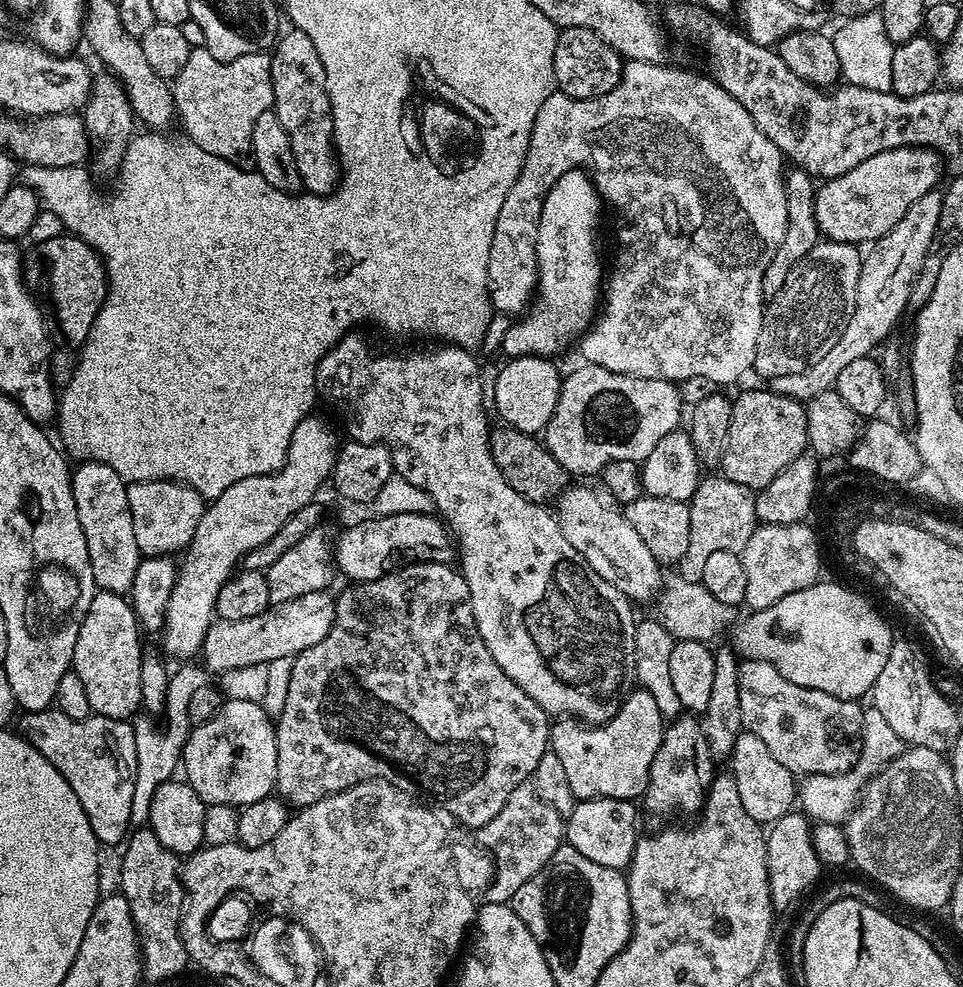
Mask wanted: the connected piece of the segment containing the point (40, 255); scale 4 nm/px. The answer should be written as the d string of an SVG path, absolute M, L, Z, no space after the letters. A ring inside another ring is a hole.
M75 234L50 238L50 242L42 242L31 250L33 252L26 256L26 276L37 293L48 292L48 300L56 311L56 317L50 320L51 331L65 336L69 349L79 349L90 334L90 326L94 326L94 318L108 293L104 262Z

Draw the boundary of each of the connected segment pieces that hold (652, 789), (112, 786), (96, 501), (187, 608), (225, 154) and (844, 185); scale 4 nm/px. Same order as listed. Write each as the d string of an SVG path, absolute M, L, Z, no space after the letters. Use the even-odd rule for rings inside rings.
M680 714L665 727L662 746L658 746L658 754L654 754L648 788L642 797L645 810L650 815L664 820L660 822L675 821L672 820L675 816L695 817L704 807L708 787L712 785L712 767L714 761L708 753L703 723L695 715Z
M55 706L24 712L19 720L19 735L46 757L50 766L70 782L70 790L78 794L78 802L82 802L82 810L86 810L86 818L90 818L90 830L94 830L101 845L123 845L130 832L137 729L129 721L95 714L85 720L66 718Z
M97 460L77 463L71 469L71 474L74 506L78 506L78 522L82 526L82 534L86 534L86 554L90 554L91 583L97 584L95 587L101 592L131 593L134 574L142 557L138 550L138 541L134 538L134 518L130 518L128 484L108 464Z
M305 414L296 421L290 438L288 457L277 472L254 478L242 478L242 482L234 482L234 486L222 490L220 497L205 507L202 518L198 522L198 530L194 530L194 538L182 553L184 561L182 559L179 561L174 590L170 590L170 602L166 602L162 648L167 655L169 652L170 655L177 656L177 661L184 662L192 658L190 656L195 652L197 655L203 649L204 639L216 616L218 590L222 590L224 583L237 571L244 556L250 554L254 546L262 546L270 542L270 538L274 538L276 531L286 523L286 518L290 518L290 514L298 514L302 506L311 504L317 499L316 491L323 484L329 483L332 468L336 465L337 451L338 439L336 440L335 434L332 433L331 426L326 421L319 420L316 414Z
M206 47L194 48L182 74L171 81L172 102L178 124L184 127L183 135L192 143L202 146L210 154L220 156L232 164L240 164L251 153L254 121L273 107L272 103L272 58L268 52L246 54L233 60L216 60Z
M895 148L882 150L854 170L846 170L833 180L823 181L816 189L814 214L821 237L839 244L863 245L882 238L906 213L912 202L941 183L942 157L932 148Z

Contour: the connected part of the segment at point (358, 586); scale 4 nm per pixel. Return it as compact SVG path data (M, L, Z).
M431 562L408 564L405 568L397 568L394 572L387 572L386 575L377 580L356 582L348 587L352 588L346 589L341 596L337 595L335 597L336 623L333 624L330 634L326 634L326 638L322 638L322 642L317 642L315 646L310 646L310 650L302 650L302 654L298 654L291 661L290 667L292 667L292 669L288 672L288 689L284 692L284 705L280 708L280 717L277 715L274 720L276 749L278 750L278 770L276 771L276 787L274 789L275 795L279 796L285 804L291 806L293 809L299 810L310 806L314 802L324 800L327 796L334 795L335 792L352 788L355 784L383 782L393 785L400 790L408 790L404 788L417 788L422 795L429 796L429 798L424 798L431 801L433 805L443 809L449 817L452 815L454 819L461 820L466 827L472 828L472 830L479 830L482 826L486 826L486 822L490 822L490 818L494 818L494 814L498 814L498 810L502 810L502 806L506 806L506 798L510 798L510 794L514 794L514 790L518 790L520 784L529 783L532 771L538 766L538 762L542 762L542 754L549 751L550 717L548 713L542 710L542 706L538 706L538 702L534 702L534 698L530 698L530 694L526 694L526 690L522 690L522 686L518 686L518 682L514 682L505 674L502 670L502 666L498 666L498 662L494 662L490 650L486 650L486 642L482 642L482 638L478 634L478 626L476 625L474 610L470 602L470 590L466 586L463 576L460 575L455 567L446 564L433 564Z

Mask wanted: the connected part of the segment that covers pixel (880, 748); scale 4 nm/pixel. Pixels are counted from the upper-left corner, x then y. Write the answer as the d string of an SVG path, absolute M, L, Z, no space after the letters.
M871 706L864 708L864 719L860 722L858 737L858 755L852 769L842 772L839 776L830 774L814 774L803 777L798 784L798 808L808 817L809 821L817 824L843 825L849 814L856 809L861 792L865 785L873 780L880 771L894 758L898 758L906 745L894 734L892 727L886 723L886 718L878 714Z

